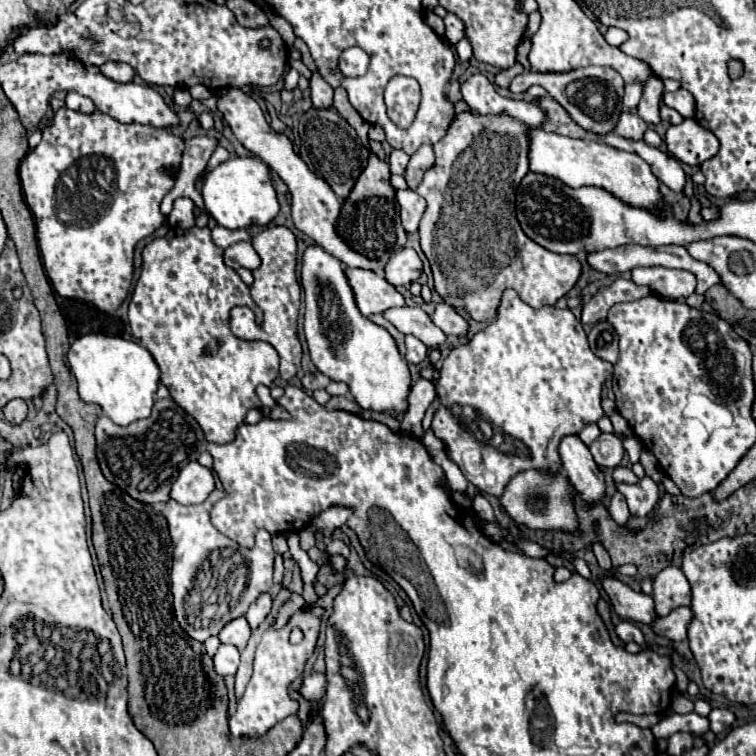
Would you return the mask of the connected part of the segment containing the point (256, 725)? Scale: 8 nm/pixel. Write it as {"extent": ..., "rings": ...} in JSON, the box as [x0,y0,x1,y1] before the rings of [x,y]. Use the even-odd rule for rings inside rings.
{"extent":[229,605,325,739],"rings":[[[307,605],[299,611],[295,611],[285,627],[281,627],[281,629],[269,627],[263,633],[263,639],[257,645],[257,653],[255,653],[255,661],[253,661],[253,677],[251,677],[241,701],[237,703],[235,715],[229,720],[229,729],[231,729],[233,737],[249,737],[249,739],[263,737],[269,733],[269,729],[275,727],[275,723],[297,713],[299,703],[297,703],[297,699],[289,697],[289,685],[293,683],[293,679],[299,679],[303,675],[305,663],[315,651],[323,613],[325,613],[323,607]],[[293,627],[299,627],[305,635],[299,645],[291,645],[291,641],[289,641],[289,633]]]}

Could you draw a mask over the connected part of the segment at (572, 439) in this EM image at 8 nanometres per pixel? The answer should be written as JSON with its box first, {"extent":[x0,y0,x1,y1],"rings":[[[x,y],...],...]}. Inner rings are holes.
{"extent":[559,435,605,503],"rings":[[[565,435],[559,443],[559,457],[561,465],[571,479],[575,491],[587,501],[595,503],[603,499],[605,483],[603,475],[593,461],[589,447],[579,439],[579,435]]]}

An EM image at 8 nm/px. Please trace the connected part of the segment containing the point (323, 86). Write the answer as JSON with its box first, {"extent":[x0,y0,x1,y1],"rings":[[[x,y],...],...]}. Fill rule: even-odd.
{"extent":[309,73,333,109],"rings":[[[313,73],[309,87],[311,87],[311,99],[313,99],[315,107],[323,109],[323,107],[333,105],[333,87],[319,73]]]}

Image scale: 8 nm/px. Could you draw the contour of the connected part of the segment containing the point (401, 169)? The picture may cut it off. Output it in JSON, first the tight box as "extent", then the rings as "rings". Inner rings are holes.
{"extent":[389,149,411,175],"rings":[[[399,149],[391,151],[391,155],[389,155],[391,173],[395,173],[395,175],[405,175],[405,167],[407,167],[409,159],[411,159],[411,157],[409,157],[405,151],[399,151]]]}

